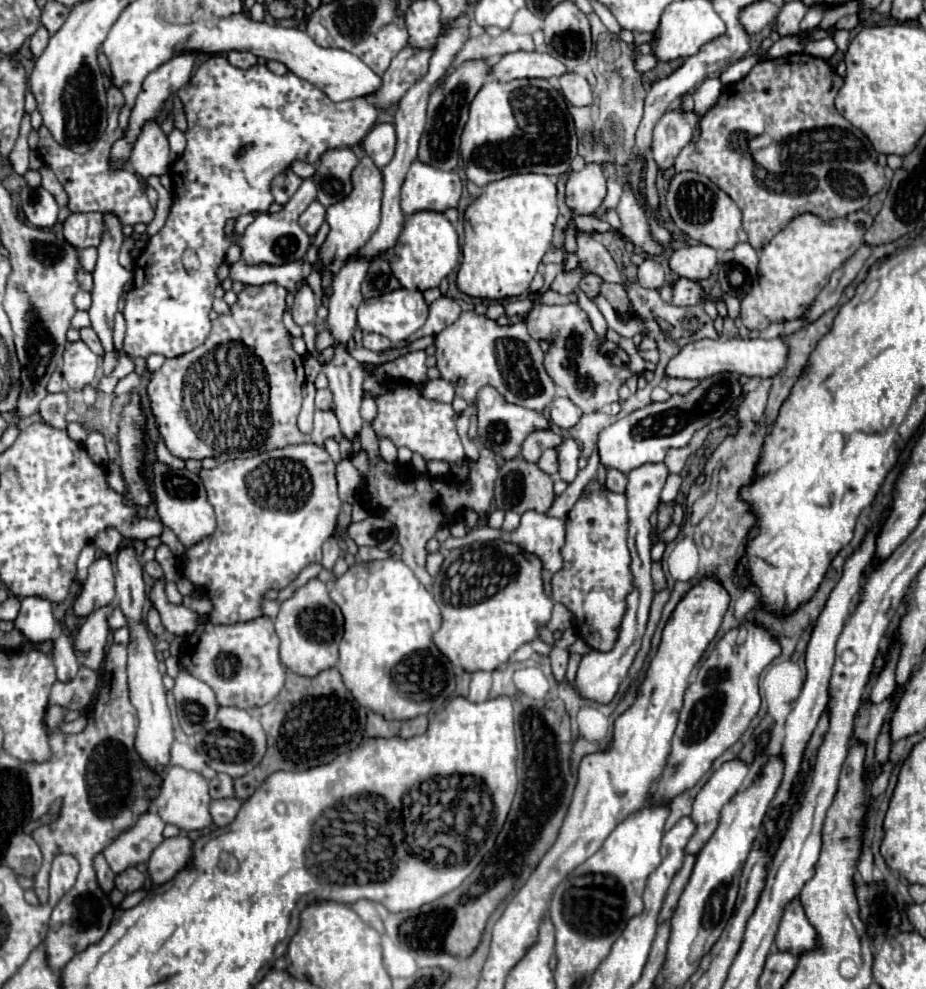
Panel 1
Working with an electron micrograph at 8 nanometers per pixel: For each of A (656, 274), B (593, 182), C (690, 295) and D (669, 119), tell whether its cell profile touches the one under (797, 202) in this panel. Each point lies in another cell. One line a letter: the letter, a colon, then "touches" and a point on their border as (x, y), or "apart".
A: apart
B: apart
C: apart
D: touches (679, 153)

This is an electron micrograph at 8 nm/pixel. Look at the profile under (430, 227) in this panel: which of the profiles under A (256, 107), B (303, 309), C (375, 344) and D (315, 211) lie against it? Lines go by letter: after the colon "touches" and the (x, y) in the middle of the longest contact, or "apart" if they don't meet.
A: apart
B: apart
C: apart
D: apart

